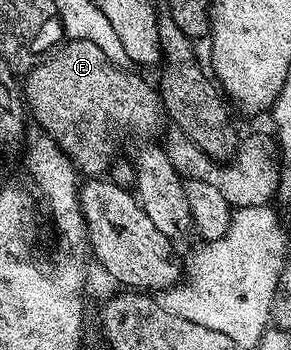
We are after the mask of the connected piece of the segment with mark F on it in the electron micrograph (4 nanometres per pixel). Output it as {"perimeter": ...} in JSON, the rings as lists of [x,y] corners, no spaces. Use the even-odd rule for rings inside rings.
{"perimeter":[[[74,38],[58,46],[52,56],[46,57],[24,75],[23,101],[32,121],[34,118],[45,129],[42,131],[56,140],[61,151],[72,160],[82,175],[101,176],[108,171],[115,159],[114,130],[125,129],[129,134],[153,134],[167,122],[158,91],[152,85],[149,87],[147,79],[125,69],[129,68],[112,62],[107,52],[99,49],[99,44]]]}

